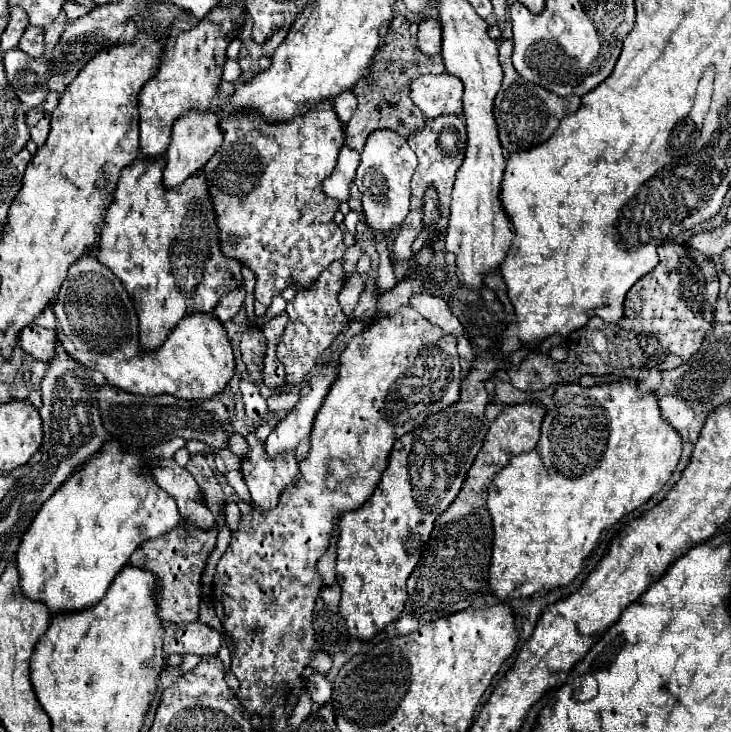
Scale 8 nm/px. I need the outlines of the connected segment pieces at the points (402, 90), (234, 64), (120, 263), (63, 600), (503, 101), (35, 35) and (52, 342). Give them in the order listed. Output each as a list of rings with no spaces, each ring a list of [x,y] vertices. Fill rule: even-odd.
[[[402,37],[402,39],[388,39],[374,55],[374,63],[372,69],[368,71],[368,75],[364,75],[364,79],[360,79],[354,87],[354,95],[358,99],[358,107],[352,115],[352,119],[346,125],[346,143],[350,149],[354,151],[362,151],[366,137],[376,131],[376,129],[394,129],[398,131],[402,137],[410,137],[414,131],[418,131],[420,127],[424,127],[426,117],[422,115],[422,111],[410,101],[410,83],[412,79],[426,75],[426,73],[444,73],[444,63],[440,55],[434,57],[426,57],[424,53],[420,53],[420,49],[416,47],[414,39]]]
[[[226,59],[226,63],[224,63],[224,75],[222,75],[222,79],[224,81],[230,81],[230,83],[236,83],[238,79],[240,79],[240,65],[238,65],[238,61],[232,61],[232,59]]]
[[[138,159],[134,165],[122,171],[118,189],[114,193],[114,203],[110,205],[102,227],[98,247],[98,261],[110,267],[110,271],[124,283],[124,289],[134,301],[140,331],[138,343],[144,351],[158,349],[180,319],[192,313],[210,313],[222,295],[242,285],[240,263],[236,263],[234,259],[226,259],[220,253],[216,215],[212,209],[204,173],[198,171],[182,185],[166,191],[162,187],[162,167],[164,159]]]
[[[106,443],[104,449],[96,453],[82,471],[70,475],[60,485],[52,499],[40,507],[32,527],[24,533],[24,539],[16,551],[22,595],[26,595],[26,599],[44,603],[52,617],[58,613],[88,609],[106,595],[114,575],[122,571],[124,563],[128,563],[132,551],[136,551],[140,543],[164,535],[178,523],[182,523],[182,517],[176,507],[176,499],[154,483],[146,461],[140,457],[140,451],[124,451],[118,443]]]
[[[500,55],[500,65],[504,69],[504,81],[502,81],[502,87],[494,99],[494,117],[496,117],[502,149],[506,149],[510,153],[532,149],[532,147],[544,143],[558,129],[560,121],[566,115],[578,111],[580,97],[576,97],[576,95],[558,97],[558,95],[542,89],[540,85],[526,81],[514,69],[512,55]]]
[[[30,25],[24,31],[18,49],[22,49],[24,53],[28,53],[30,57],[36,57],[36,59],[42,57],[42,53],[44,53],[44,29]]]
[[[28,325],[20,333],[20,347],[38,361],[50,363],[56,357],[56,333],[38,325]]]

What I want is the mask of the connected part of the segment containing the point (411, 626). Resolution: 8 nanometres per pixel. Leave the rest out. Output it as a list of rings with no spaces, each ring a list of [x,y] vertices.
[[[404,613],[398,621],[396,621],[396,627],[398,627],[398,633],[400,635],[406,635],[406,633],[412,633],[416,627],[418,627],[420,623],[412,617],[412,615],[408,615],[408,613]]]

